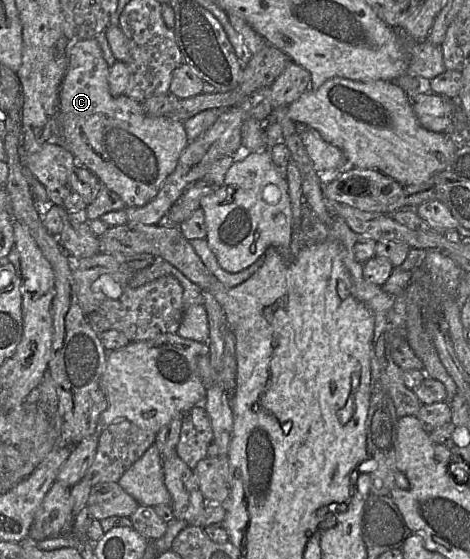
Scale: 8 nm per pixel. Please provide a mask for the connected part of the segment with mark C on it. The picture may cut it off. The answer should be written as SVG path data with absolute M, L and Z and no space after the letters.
M92 38L71 42L68 49L68 67L60 89L57 112L61 145L72 153L77 164L89 169L105 187L118 194L126 208L144 206L157 195L189 143L183 122L168 115L149 116L144 112L142 103L125 95L113 96L108 82L110 66L105 61L97 40Z

